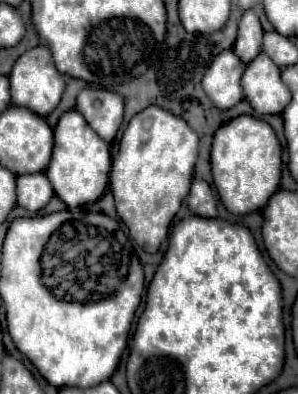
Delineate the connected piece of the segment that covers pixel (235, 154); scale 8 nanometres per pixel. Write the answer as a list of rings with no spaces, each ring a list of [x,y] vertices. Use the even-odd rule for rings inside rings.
[[[238,116],[216,132],[212,142],[212,176],[220,200],[232,214],[262,210],[280,186],[282,146],[272,126],[254,116]]]

